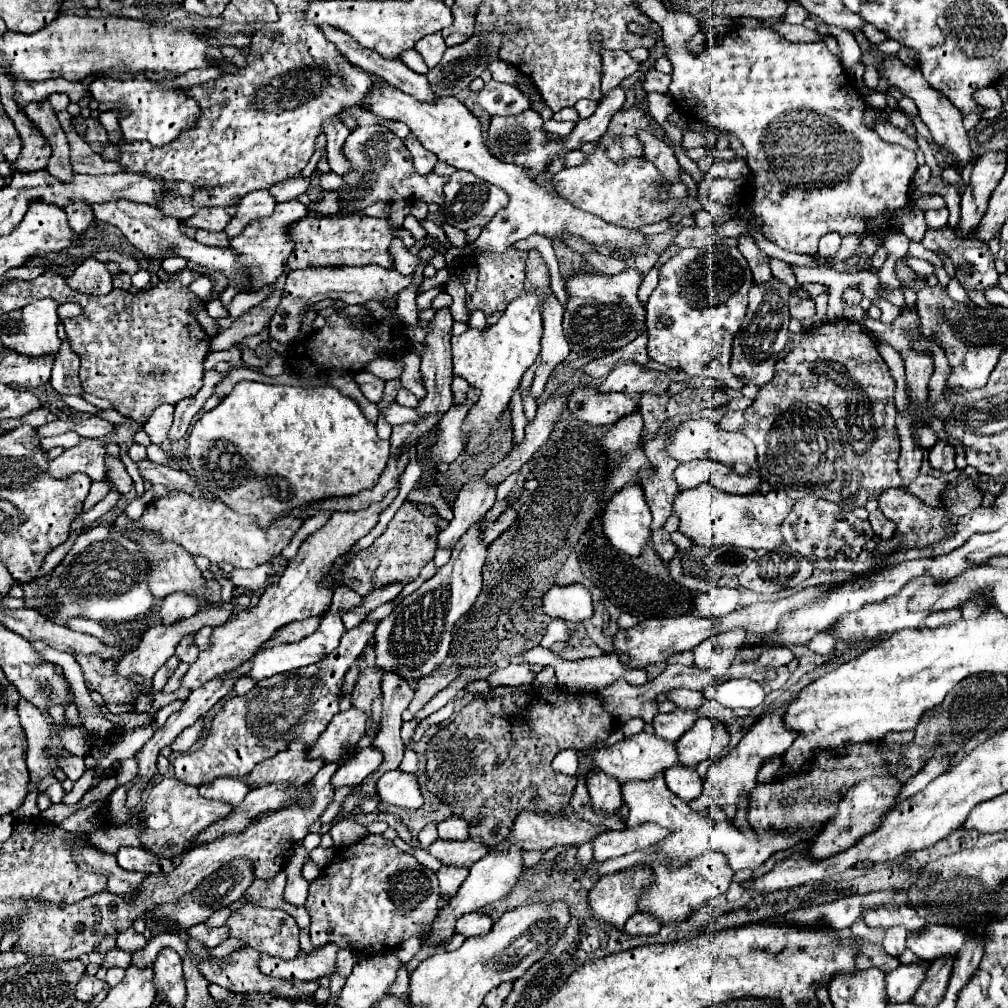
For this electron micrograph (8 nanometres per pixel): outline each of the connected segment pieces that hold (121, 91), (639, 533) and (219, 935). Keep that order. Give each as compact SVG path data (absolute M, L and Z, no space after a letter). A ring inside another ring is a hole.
M102 78L102 80L92 82L88 86L88 90L94 96L94 100L98 100L100 104L104 104L104 102L120 102L122 104L118 110L124 110L128 114L120 118L120 128L128 142L148 140L152 146L164 146L164 144L172 142L182 130L194 126L196 118L200 114L198 104L192 98L188 98L184 94L184 90L154 84L144 78L130 80L130 82L120 82L116 78Z
M628 484L622 490L618 490L606 502L604 512L602 512L604 534L608 536L608 540L612 542L612 546L616 550L622 550L628 556L640 556L644 544L650 542L650 522L652 522L652 514L648 510L648 504L644 500L642 488L638 484Z
M198 924L198 926L192 926L188 928L186 932L186 938L196 938L200 942L204 942L208 948L214 948L218 944L222 944L226 938L228 938L228 926L222 926L222 928L210 928L206 924Z

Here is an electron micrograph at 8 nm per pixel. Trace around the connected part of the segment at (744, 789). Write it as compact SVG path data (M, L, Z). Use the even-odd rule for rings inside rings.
M784 706L778 710L768 710L746 734L744 738L738 742L738 746L734 750L730 750L724 758L716 760L708 772L708 778L704 780L704 790L698 798L690 800L688 806L694 812L702 812L706 814L712 808L722 808L724 804L738 804L738 800L744 794L750 794L756 786L756 776L758 770L762 768L764 760L782 756L786 752L786 748L792 744L794 736L792 732L784 732L784 728L780 728L780 712L784 712Z

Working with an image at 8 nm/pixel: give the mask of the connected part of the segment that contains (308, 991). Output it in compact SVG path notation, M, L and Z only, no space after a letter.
M240 948L224 958L206 958L198 962L200 974L212 982L218 984L230 992L256 992L256 994L276 994L276 996L314 996L318 990L318 982L298 982L298 980L282 980L282 978L272 978L272 976L262 976L262 972L256 968L256 958L260 956L258 950L254 948Z

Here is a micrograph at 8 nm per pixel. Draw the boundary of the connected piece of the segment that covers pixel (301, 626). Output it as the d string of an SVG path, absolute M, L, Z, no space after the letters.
M326 610L322 616L312 616L312 618L308 618L308 620L292 622L292 624L286 624L286 626L282 626L282 628L278 628L278 630L274 632L274 636L272 636L264 646L260 646L256 652L264 650L264 648L274 648L274 646L278 646L278 644L300 642L302 638L310 636L310 634L318 628L318 624L322 622L322 618L324 618L326 614L328 614L328 610Z

